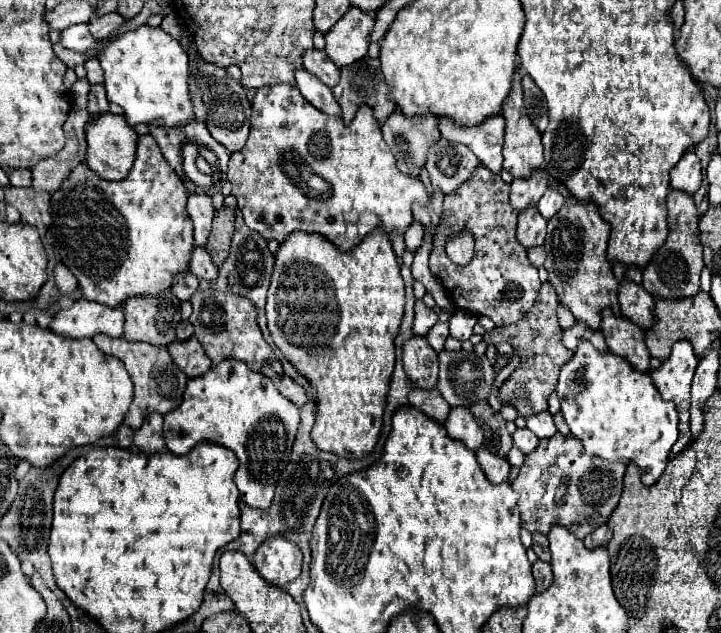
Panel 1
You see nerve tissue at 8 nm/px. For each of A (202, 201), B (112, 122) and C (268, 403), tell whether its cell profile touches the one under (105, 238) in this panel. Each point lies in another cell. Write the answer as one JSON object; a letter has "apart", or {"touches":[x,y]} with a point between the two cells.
{"A":{"touches":[191,219]},"B":{"touches":[114,180]},"C":"apart"}

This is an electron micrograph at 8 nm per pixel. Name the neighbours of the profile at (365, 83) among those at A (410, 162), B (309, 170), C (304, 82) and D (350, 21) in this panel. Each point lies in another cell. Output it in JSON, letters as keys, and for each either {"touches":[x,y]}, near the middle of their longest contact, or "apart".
{"A":{"touches":[389,114]},"B":{"touches":[356,113]},"C":{"touches":[336,101]},"D":{"touches":[353,62]}}

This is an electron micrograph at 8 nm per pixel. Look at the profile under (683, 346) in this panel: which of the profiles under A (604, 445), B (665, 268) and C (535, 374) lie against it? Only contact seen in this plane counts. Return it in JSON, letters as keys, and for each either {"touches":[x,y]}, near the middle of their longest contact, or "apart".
{"A":{"touches":[658,390]},"B":"apart","C":"apart"}

